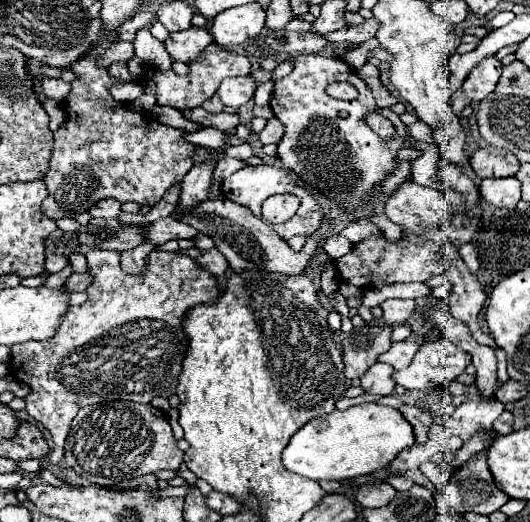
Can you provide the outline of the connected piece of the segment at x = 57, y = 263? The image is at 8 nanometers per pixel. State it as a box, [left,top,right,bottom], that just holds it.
[45,242,69,274]

